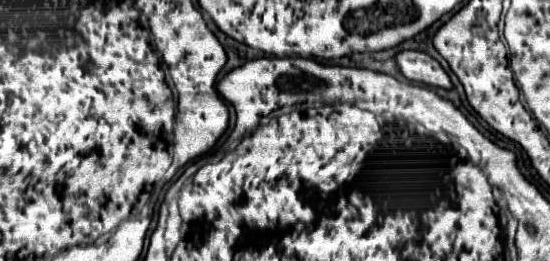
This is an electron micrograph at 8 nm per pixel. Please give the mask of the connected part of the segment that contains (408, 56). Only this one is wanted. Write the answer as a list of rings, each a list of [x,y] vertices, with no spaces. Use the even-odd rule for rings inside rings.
[[[401,50],[393,56],[399,72],[411,80],[411,82],[423,82],[427,86],[439,86],[439,88],[451,88],[451,80],[447,72],[441,68],[437,60],[433,60],[429,54],[419,50]]]

